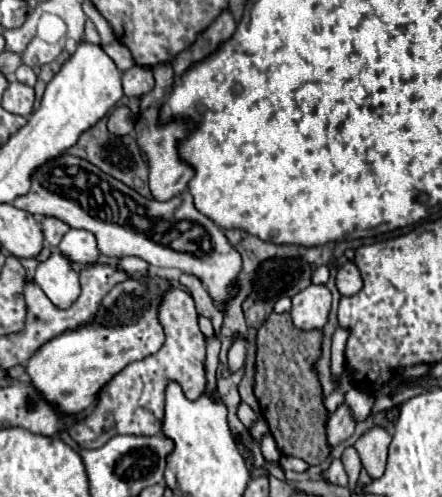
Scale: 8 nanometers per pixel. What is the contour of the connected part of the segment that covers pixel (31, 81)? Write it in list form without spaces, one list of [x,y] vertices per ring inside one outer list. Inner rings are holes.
[[[21,64],[19,68],[17,68],[17,80],[19,82],[23,82],[23,84],[27,84],[27,86],[35,86],[35,82],[37,82],[37,76],[35,76],[35,72],[33,72],[33,68],[29,68],[29,66],[25,66],[25,64]]]

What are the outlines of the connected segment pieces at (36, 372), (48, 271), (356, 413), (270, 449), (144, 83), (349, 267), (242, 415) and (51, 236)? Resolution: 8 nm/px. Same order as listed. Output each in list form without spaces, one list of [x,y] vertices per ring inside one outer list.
[[[145,272],[115,284],[101,300],[95,318],[75,330],[43,344],[27,362],[27,374],[33,386],[55,404],[63,414],[81,414],[97,400],[107,382],[127,364],[155,354],[163,342],[163,326],[159,322],[159,306],[171,288],[167,278]]]
[[[53,250],[51,258],[41,262],[35,272],[35,282],[57,308],[69,308],[81,294],[79,274],[71,268],[69,260]]]
[[[351,388],[345,394],[345,406],[351,410],[351,416],[355,422],[363,422],[369,418],[371,414],[371,406],[373,406],[373,396],[369,396],[367,392],[355,390]]]
[[[267,434],[267,436],[263,436],[263,440],[261,440],[261,452],[263,452],[263,456],[265,456],[265,460],[273,460],[273,462],[279,462],[279,448],[277,448],[277,444],[275,444],[275,440]]]
[[[133,66],[131,70],[123,72],[123,90],[125,96],[143,96],[147,92],[151,92],[155,80],[151,74],[151,68],[143,68],[143,66]]]
[[[347,260],[339,272],[337,272],[337,288],[343,296],[353,296],[361,290],[363,282],[361,282],[361,274],[359,274],[359,268],[355,262]]]
[[[239,404],[239,408],[237,408],[237,416],[239,416],[239,420],[241,420],[245,426],[251,426],[259,414],[253,412],[247,404]]]
[[[45,216],[45,218],[41,220],[41,228],[43,228],[45,240],[47,240],[53,248],[55,248],[55,246],[61,242],[61,238],[71,230],[69,224],[65,224],[65,222],[59,220],[59,218],[51,218],[51,216]]]

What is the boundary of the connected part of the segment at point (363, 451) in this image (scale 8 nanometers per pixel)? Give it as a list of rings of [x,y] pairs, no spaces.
[[[371,428],[355,442],[363,468],[367,470],[367,474],[373,480],[377,480],[385,474],[389,444],[391,444],[391,436],[387,434],[385,428]]]

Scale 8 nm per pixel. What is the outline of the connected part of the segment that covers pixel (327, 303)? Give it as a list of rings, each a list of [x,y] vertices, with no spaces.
[[[311,284],[293,296],[291,318],[301,330],[323,328],[331,310],[331,292],[327,286]]]

